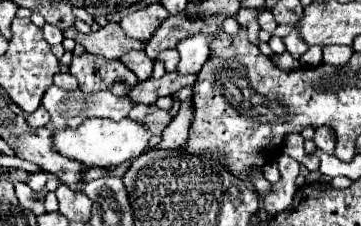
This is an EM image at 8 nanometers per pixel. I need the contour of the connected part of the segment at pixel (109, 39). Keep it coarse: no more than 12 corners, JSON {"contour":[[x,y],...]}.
{"contour":[[119,23],[84,35],[72,27],[66,37],[88,53],[108,59],[144,49],[128,39]]}

